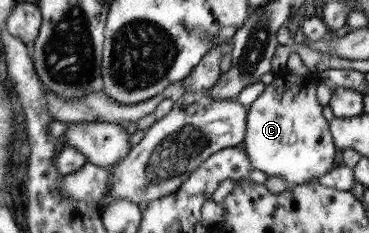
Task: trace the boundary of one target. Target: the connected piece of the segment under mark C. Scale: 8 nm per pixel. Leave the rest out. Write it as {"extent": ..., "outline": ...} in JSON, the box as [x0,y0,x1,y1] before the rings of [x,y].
{"extent":[241,69,339,189],"outline":[[[284,69],[265,85],[262,93],[247,107],[241,144],[250,165],[266,173],[267,177],[282,177],[288,189],[300,184],[326,181],[327,171],[333,169],[334,155],[339,152],[333,144],[329,122],[322,116],[322,106],[315,96],[319,83],[321,81],[316,74],[313,77],[310,73],[298,75]]]}

